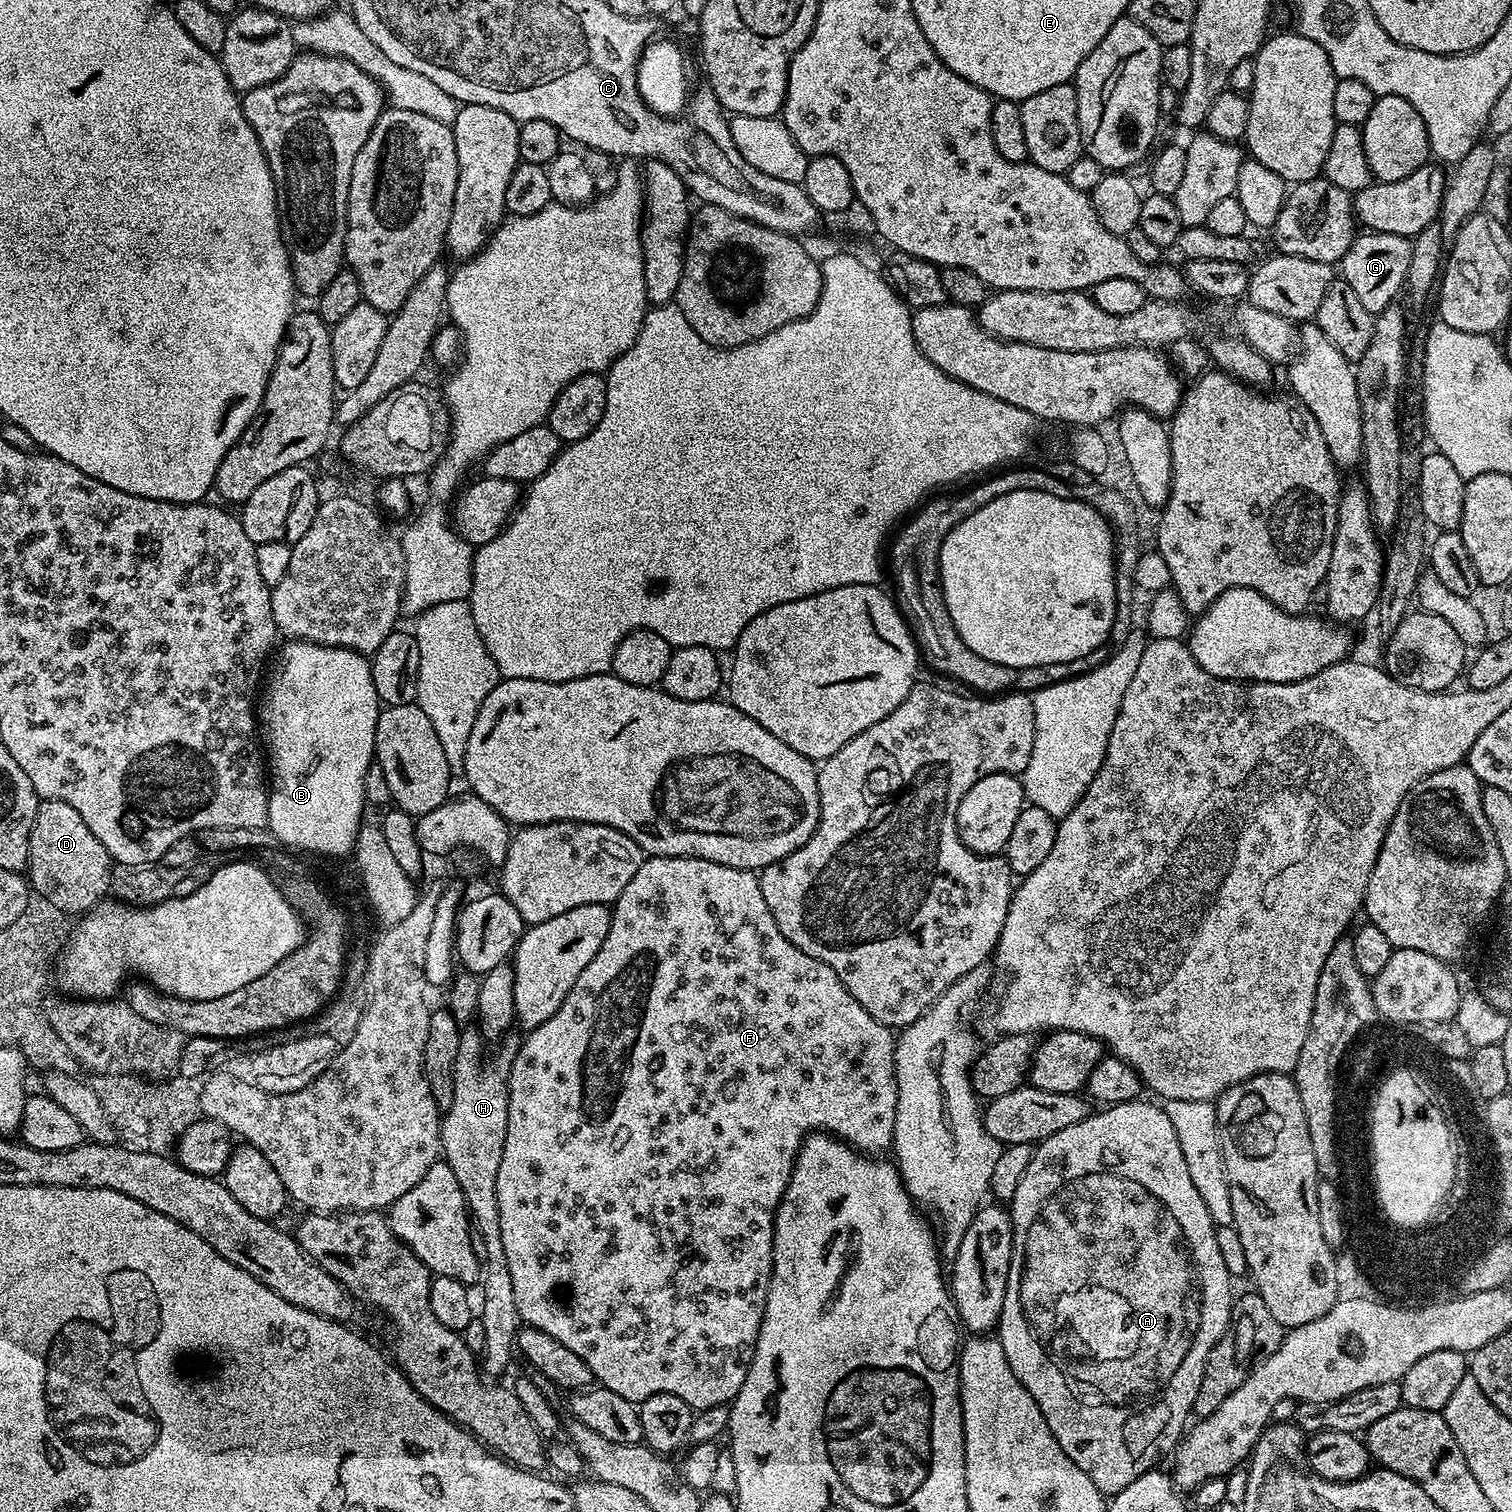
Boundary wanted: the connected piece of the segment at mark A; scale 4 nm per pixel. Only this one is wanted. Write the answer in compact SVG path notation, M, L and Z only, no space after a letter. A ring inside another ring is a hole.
M1144 1098L1093 1111L1082 1122L1074 1122L1074 1126L1066 1126L1066 1130L1058 1130L1058 1134L1035 1145L1026 1172L1022 1174L1010 1201L1010 1211L1010 1278L998 1325L998 1338L1002 1342L1002 1350L1006 1350L1006 1362L1010 1362L1010 1370L1014 1370L1018 1382L1026 1386L1030 1398L1038 1402L1042 1418L1046 1418L1046 1426L1050 1426L1054 1438L1058 1438L1058 1446L1062 1446L1062 1450L1070 1454L1070 1462L1074 1462L1078 1470L1090 1474L1090 1482L1098 1486L1105 1498L1117 1496L1122 1490L1126 1490L1126 1486L1130 1486L1130 1482L1134 1482L1134 1478L1153 1471L1159 1465L1156 1463L1180 1443L1189 1423L1188 1416L1193 1415L1192 1407L1194 1398L1198 1398L1198 1386L1202 1386L1206 1358L1224 1337L1224 1333L1229 1331L1234 1319L1232 1276L1228 1273L1228 1264L1224 1261L1224 1252L1216 1237L1218 1226L1210 1218L1210 1210L1206 1210L1206 1202L1198 1186L1194 1186L1190 1166L1186 1166L1186 1154L1182 1154L1182 1146L1178 1146L1178 1134L1174 1134L1170 1118L1166 1118L1159 1103L1147 1104ZM1184 1240L1192 1251L1192 1260L1200 1275L1200 1296L1192 1281L1192 1264L1184 1257Z

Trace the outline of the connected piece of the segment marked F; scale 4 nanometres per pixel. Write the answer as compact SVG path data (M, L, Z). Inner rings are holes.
M648 856L648 857L647 857L647 858L646 858L646 859L644 859L644 861L643 861L643 862L642 862L642 866L638 866L638 874L634 874L634 878L630 878L630 882L626 882L626 890L622 890L622 894L621 894L621 895L620 895L620 897L619 897L619 898L617 898L617 900L616 900L616 901L615 901L615 902L614 902L614 907L613 907L613 908L612 908L612 909L611 909L611 914L612 914L612 924L611 924L611 925L610 925L610 927L608 927L608 933L607 933L607 934L606 934L606 942L602 942L602 946L601 946L601 947L600 947L600 949L599 949L599 950L598 950L598 954L594 954L594 958L590 958L590 966L586 966L586 970L582 970L582 974L578 974L578 978L577 978L577 979L576 979L576 981L575 981L575 982L574 982L574 986L573 986L573 987L572 987L572 989L571 989L571 990L570 990L570 994L566 994L566 998L565 998L565 999L564 999L564 1001L563 1001L563 1002L562 1002L562 1006L558 1006L558 1010L557 1010L557 1011L556 1011L556 1013L554 1013L554 1014L553 1014L553 1016L551 1016L551 1017L550 1017L550 1018L546 1018L546 1022L542 1022L542 1026L538 1026L538 1027L537 1027L537 1028L534 1028L534 1029L531 1029L531 1031L529 1031L529 1032L528 1032L528 1033L527 1033L527 1035L525 1035L525 1036L524 1036L524 1037L523 1037L523 1039L521 1039L521 1041L520 1041L520 1049L518 1049L518 1050L517 1050L517 1052L516 1052L516 1057L515 1057L515 1058L514 1058L514 1062L513 1062L513 1063L512 1063L512 1069L511 1069L511 1070L510 1070L510 1074L509 1074L509 1075L508 1075L508 1129L507 1129L507 1130L506 1130L506 1146L505 1146L505 1147L504 1147L504 1149L503 1149L503 1150L502 1150L502 1166L498 1166L498 1182L497 1182L497 1183L496 1183L496 1193L497 1193L497 1194L498 1194L498 1218L499 1218L499 1219L500 1219L500 1225L501 1225L501 1226L502 1226L502 1246L503 1246L503 1247L504 1247L504 1249L505 1249L505 1250L506 1250L506 1262L507 1262L507 1263L508 1263L508 1265L509 1265L509 1266L510 1266L510 1278L512 1278L512 1279L513 1279L513 1280L514 1280L514 1303L515 1303L515 1304L517 1304L517 1306L518 1306L518 1314L519 1314L519 1315L520 1315L520 1318L521 1318L521 1321L523 1321L523 1323L524 1323L524 1324L525 1324L525 1325L527 1325L527 1327L529 1327L529 1328L537 1328L537 1329L538 1329L538 1330L542 1330L542 1331L543 1331L543 1332L545 1332L545 1333L546 1333L546 1334L550 1334L550 1338L558 1338L558 1342L562 1342L562 1346L567 1346L567 1348L569 1348L569 1350L574 1350L574 1354L578 1354L578 1358L582 1358L582 1359L583 1359L583 1360L584 1360L584 1361L585 1361L585 1362L587 1362L587 1364L589 1364L589 1366L591 1366L591 1368L592 1368L592 1370L593 1370L593 1373L596 1373L596 1374L600 1374L600 1372L637 1372L637 1374L638 1374L638 1375L640 1375L640 1376L656 1376L656 1385L654 1385L654 1388L655 1388L655 1391L657 1391L657 1392L674 1392L674 1393L676 1393L676 1396L677 1396L677 1397L678 1397L678 1398L682 1398L682 1402L686 1402L686 1403L687 1403L687 1404L688 1404L688 1405L689 1405L689 1406L691 1406L691 1408L692 1408L692 1409L694 1409L694 1410L699 1410L699 1409L701 1409L701 1408L709 1408L709 1407L710 1407L710 1406L718 1406L718 1405L719 1405L719 1404L727 1404L727 1405L731 1405L731 1403L732 1403L732 1401L733 1401L733 1400L735 1400L735 1398L736 1398L736 1395L737 1395L737 1394L738 1394L738 1390L742 1390L742 1382L746 1382L746 1374L747 1374L747 1373L748 1373L748 1371L749 1371L749 1370L750 1370L750 1362L751 1362L751 1361L752 1361L752 1359L753 1359L753 1358L754 1358L754 1346L755 1346L755 1345L756 1345L756 1343L757 1343L757 1342L758 1342L758 1330L759 1330L759 1329L760 1329L760 1327L761 1327L761 1326L762 1326L762 1318L763 1318L763 1317L764 1317L764 1311L765 1311L765 1310L766 1310L766 1302L767 1302L767 1301L768 1301L768 1291L769 1291L769 1290L770 1290L770 1282L771 1282L771 1281L772 1281L772 1235L773 1235L773 1234L774 1234L774 1222L775 1222L775 1221L776 1221L776 1211L777 1211L777 1210L778 1210L778 1206L779 1206L779 1205L780 1205L780 1200L781 1200L781 1199L782 1199L782 1197L784 1197L784 1191L785 1191L785 1190L786 1190L786 1186L787 1186L787 1185L788 1185L788 1183L789 1183L789 1182L790 1182L790 1178L791 1178L791 1177L792 1177L792 1167L793 1167L793 1166L794 1166L794 1162L795 1162L795 1161L796 1161L796 1155L797 1155L797 1154L798 1154L798 1150L799 1150L799 1149L800 1149L800 1143L802 1143L802 1141L803 1141L803 1140L804 1140L804 1138L805 1138L805 1136L807 1136L807 1135L809 1135L809 1134L811 1134L811 1133L813 1133L813 1132L818 1132L818 1131L822 1131L822 1132L827 1132L827 1133L829 1133L829 1134L831 1134L831 1135L833 1135L833 1136L835 1136L835 1137L837 1137L837 1138L839 1138L839 1139L841 1139L841 1140L843 1140L843 1141L844 1141L844 1143L845 1143L845 1144L850 1144L850 1145L852 1145L852 1147L853 1147L853 1148L855 1148L855 1149L857 1149L857 1150L859 1150L859 1151L860 1151L860 1152L861 1152L861 1153L864 1153L864 1154L884 1154L884 1151L885 1151L885 1152L886 1152L886 1153L887 1153L887 1152L888 1152L888 1151L889 1151L889 1149L891 1149L891 1146L892 1146L892 1139L893 1139L893 1138L894 1138L894 1122L895 1122L895 1121L896 1121L896 1111L897 1111L897 1110L898 1110L898 1086L897 1086L897 1085L896 1085L896 1042L897 1042L897 1037L896 1037L896 1036L895 1036L895 1035L894 1035L894 1032L893 1032L893 1029L890 1029L890 1028L888 1028L888 1027L886 1027L886 1025L885 1025L885 1024L883 1024L883 1023L882 1023L882 1022L878 1022L878 1021L877 1021L877 1020L876 1020L876 1019L875 1019L875 1018L874 1018L874 1017L872 1017L872 1016L871 1016L871 1015L870 1015L870 1013L868 1013L868 1012L867 1012L867 1011L866 1011L866 1010L865 1010L865 1009L864 1009L864 1007L863 1007L863 1006L862 1006L862 1005L861 1005L861 1004L860 1004L860 1003L859 1003L859 1002L857 1002L857 1001L856 1001L856 999L854 999L854 998L853 998L853 996L852 996L852 995L851 995L851 994L850 994L850 990L849 990L849 989L848 989L848 988L847 988L847 986L845 986L845 985L844 985L844 983L842 983L842 981L841 981L841 980L840 980L840 979L839 979L839 978L838 978L838 974L834 974L834 970L830 970L830 966L826 966L826 962L818 962L818 958L810 958L810 954L802 954L802 950L798 950L798 946L794 946L794 942L790 942L790 941L789 941L789 940L788 940L788 939L787 939L787 938L786 938L786 934L782 934L782 930L778 930L778 922L774 922L774 914L770 914L770 906L766 906L766 898L762 898L762 890L761 890L761 889L760 889L760 878L759 878L759 875L757 875L757 873L756 873L756 872L755 872L755 871L752 871L752 870L749 870L749 869L746 869L746 868L731 868L731 867L730 867L730 866L722 866L722 865L721 865L721 864L719 864L719 863L718 863L718 862L710 862L710 861L709 861L709 860L699 860L699 859L698 859L698 858L694 858L694 857L693 857L693 856Z

